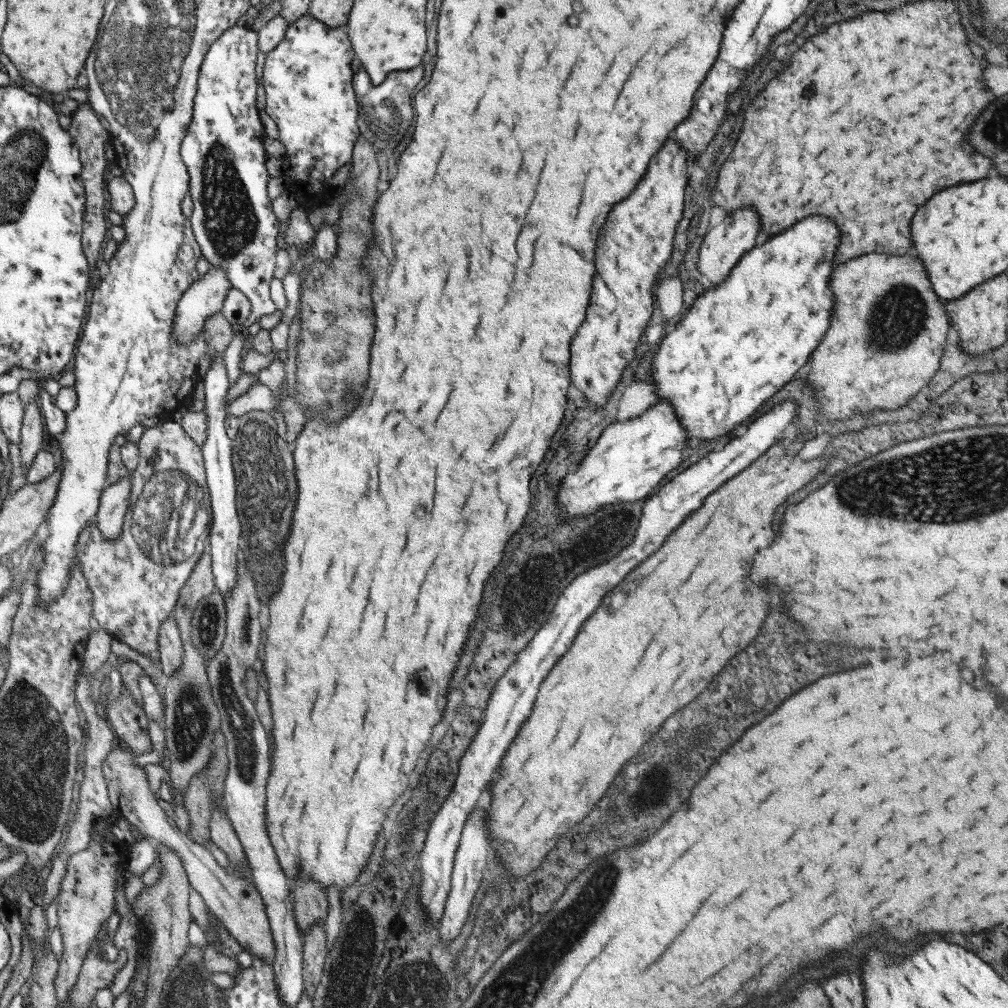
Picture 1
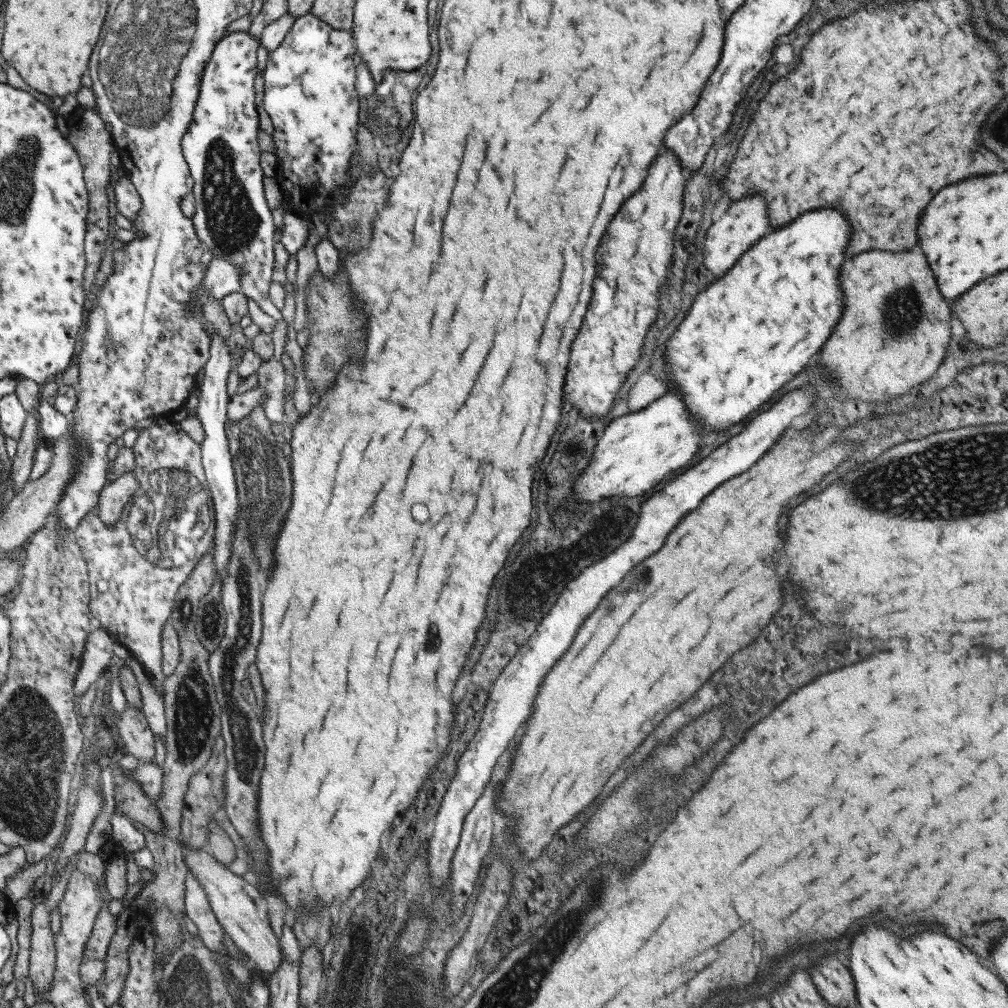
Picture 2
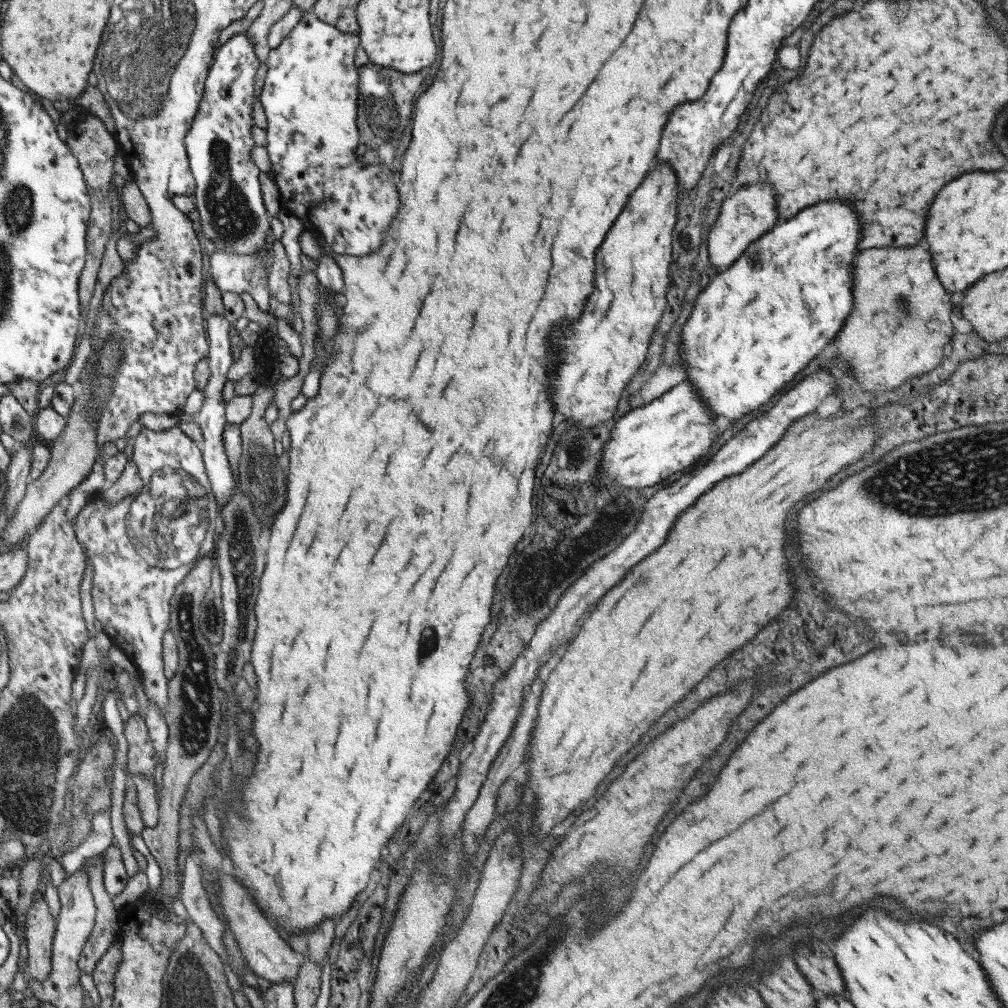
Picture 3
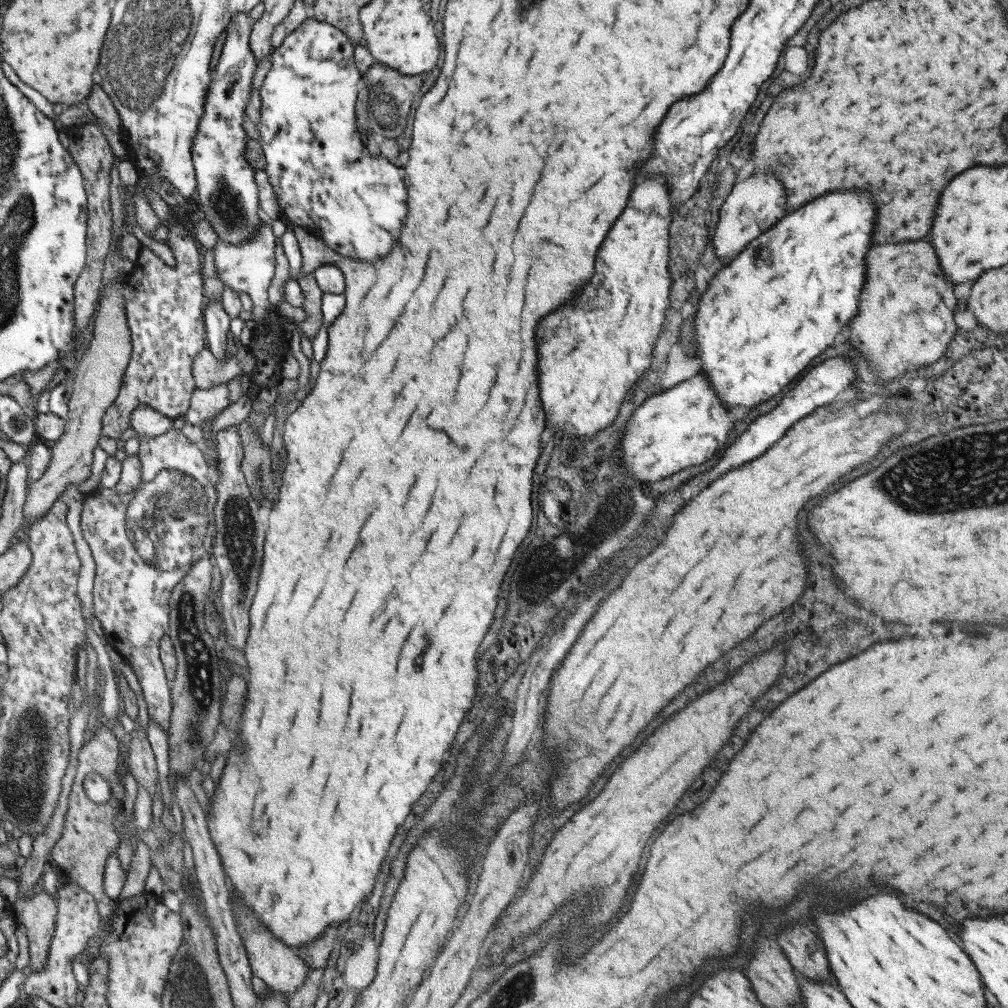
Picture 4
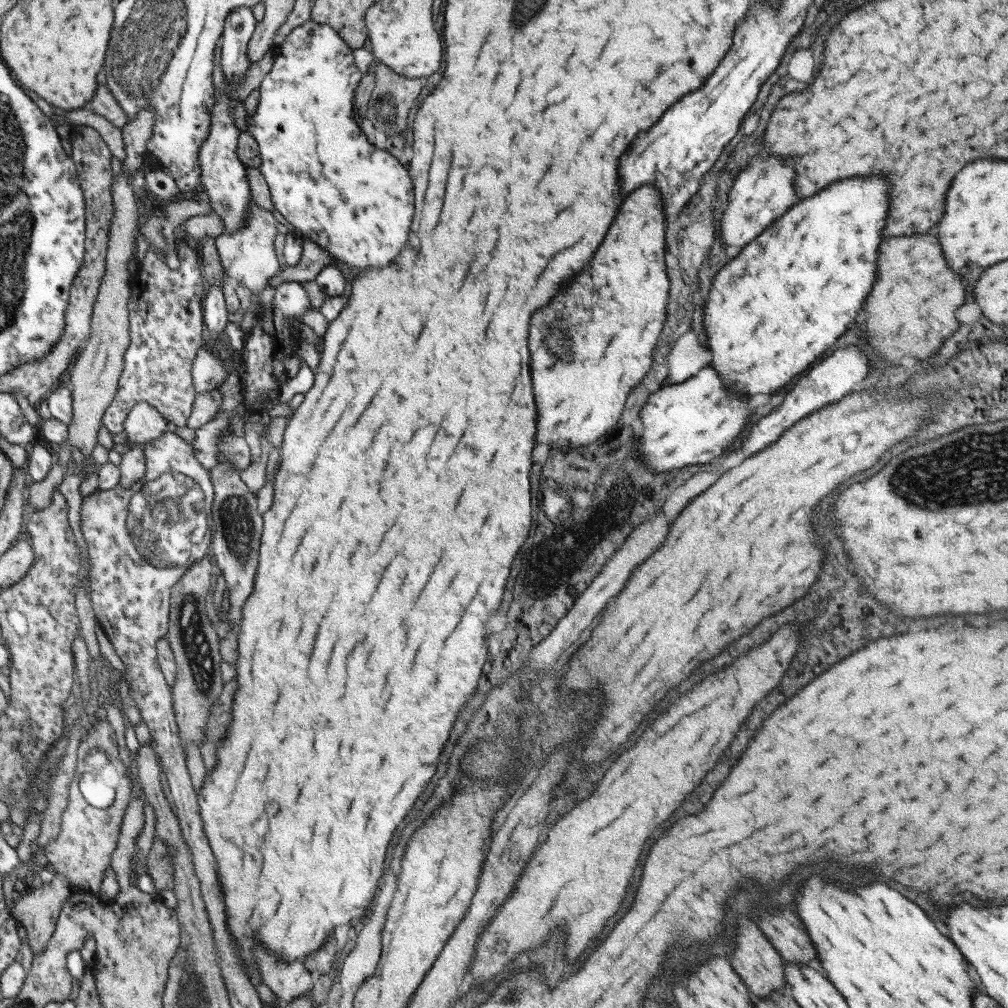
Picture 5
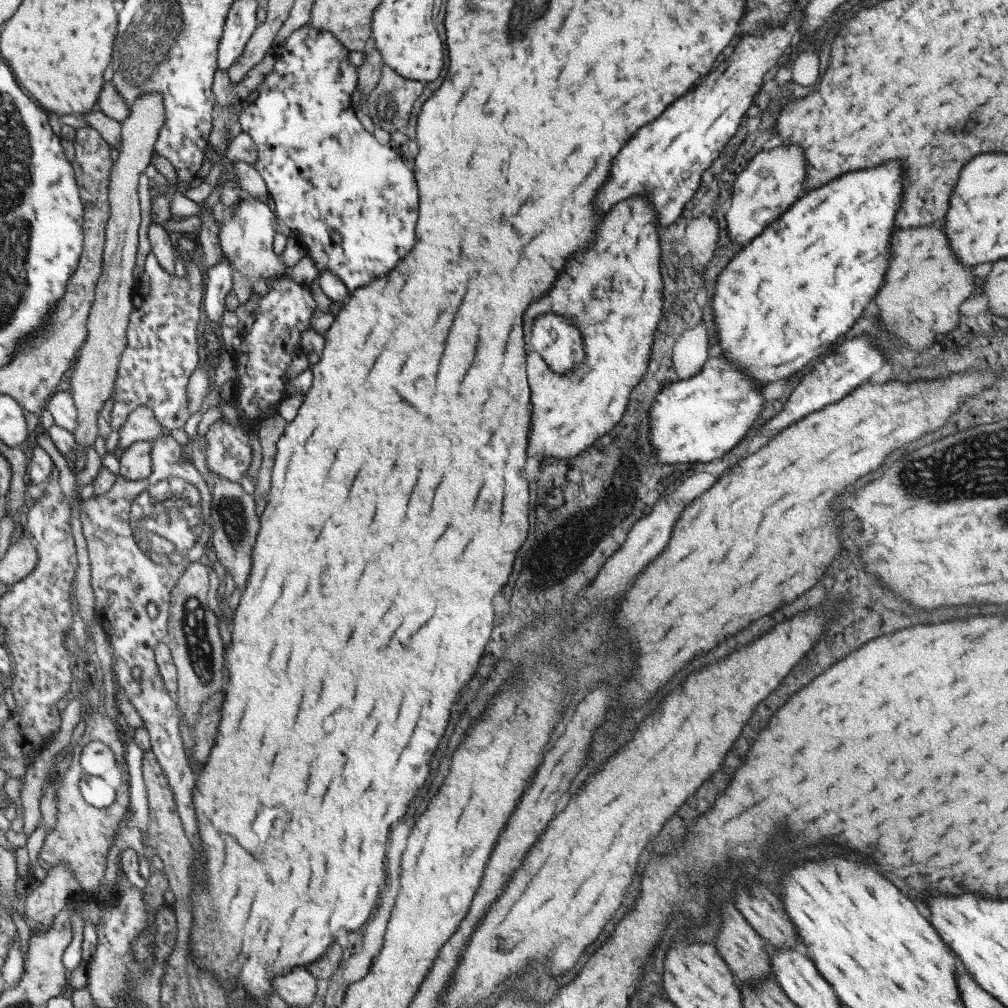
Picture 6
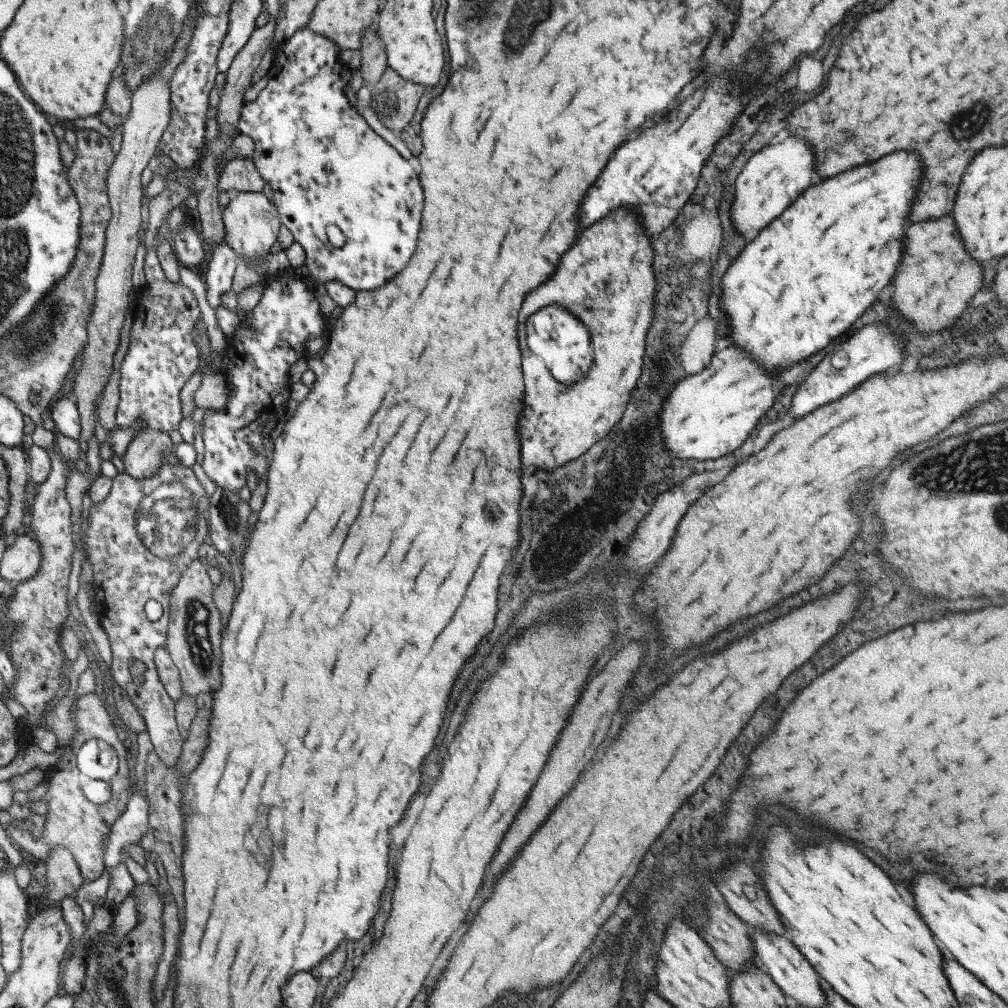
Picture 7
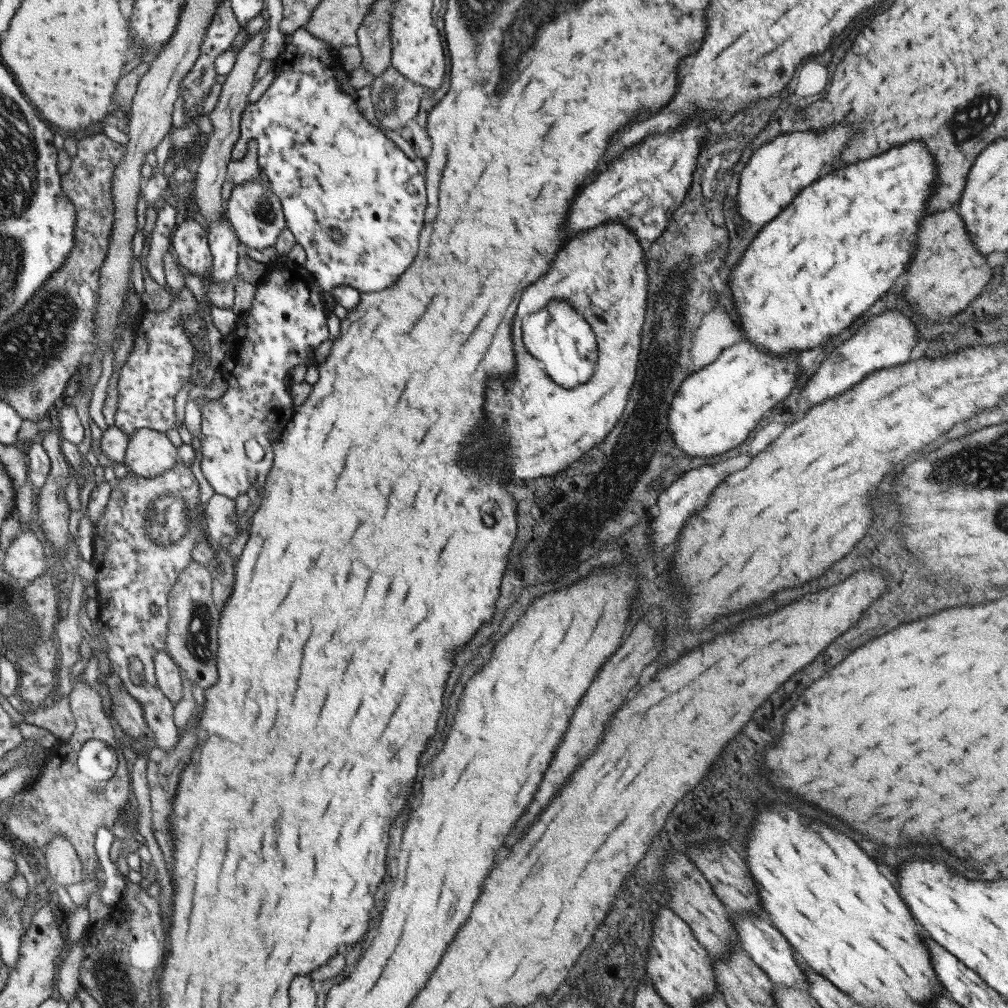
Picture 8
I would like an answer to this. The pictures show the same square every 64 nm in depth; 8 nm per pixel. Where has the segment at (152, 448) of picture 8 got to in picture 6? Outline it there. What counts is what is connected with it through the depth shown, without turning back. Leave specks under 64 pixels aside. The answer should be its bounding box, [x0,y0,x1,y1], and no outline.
[119,440,153,480]

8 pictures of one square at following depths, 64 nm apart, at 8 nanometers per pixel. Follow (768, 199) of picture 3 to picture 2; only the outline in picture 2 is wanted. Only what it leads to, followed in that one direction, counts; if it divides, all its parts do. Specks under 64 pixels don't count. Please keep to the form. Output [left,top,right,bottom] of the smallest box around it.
[703,194,770,278]

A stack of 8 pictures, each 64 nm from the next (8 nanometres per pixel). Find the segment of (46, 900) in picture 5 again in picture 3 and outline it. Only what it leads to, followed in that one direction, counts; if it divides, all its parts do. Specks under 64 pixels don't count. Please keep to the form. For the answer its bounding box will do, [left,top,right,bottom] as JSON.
[26,900,56,982]

